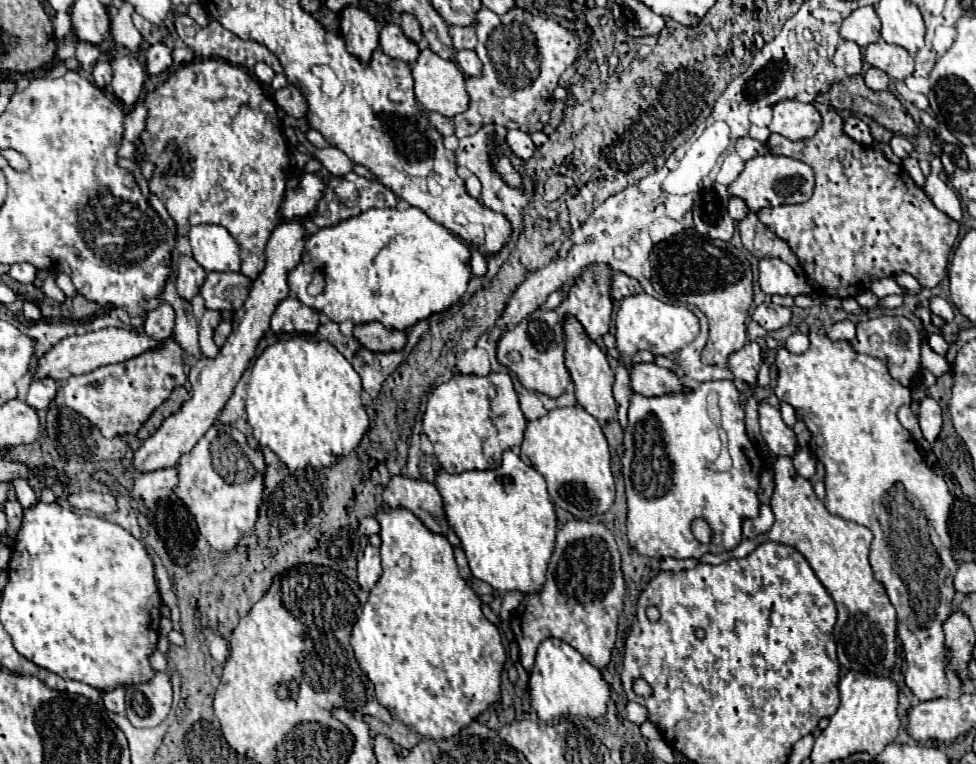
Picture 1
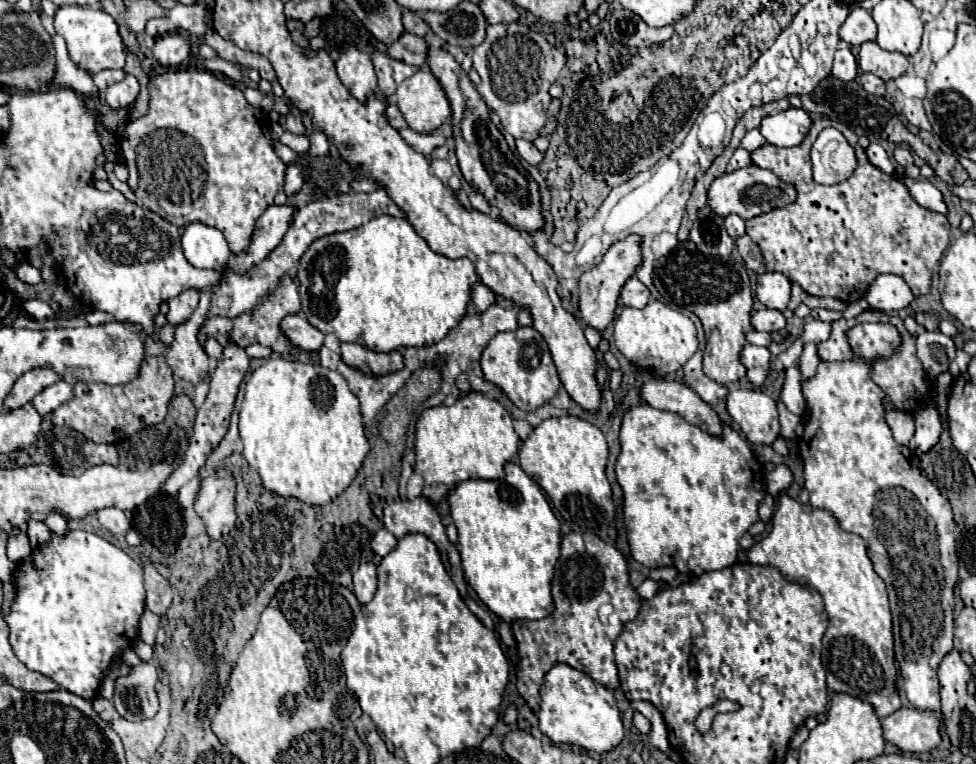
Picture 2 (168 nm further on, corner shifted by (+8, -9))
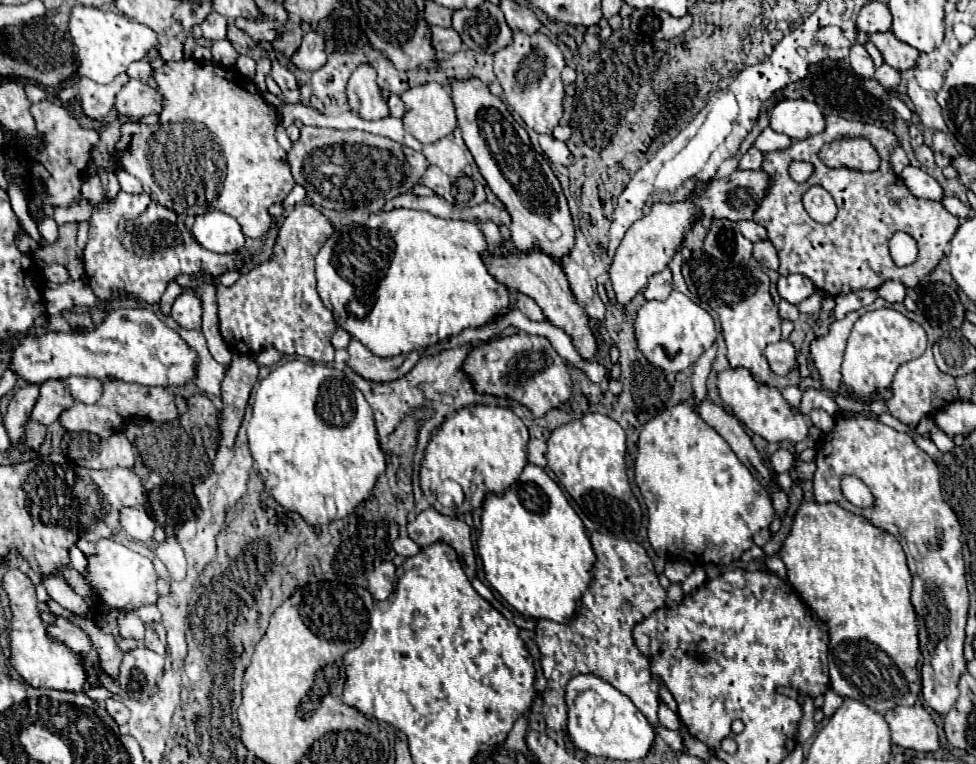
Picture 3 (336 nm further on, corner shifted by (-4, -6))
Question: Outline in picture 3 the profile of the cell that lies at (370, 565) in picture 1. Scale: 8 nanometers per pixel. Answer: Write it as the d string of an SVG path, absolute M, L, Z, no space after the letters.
M384 561L384 563L380 563L380 565L374 569L374 573L368 577L368 591L372 593L372 597L374 597L376 601L386 599L386 597L392 593L392 589L394 589L394 579L396 579L394 571L396 571L394 563Z

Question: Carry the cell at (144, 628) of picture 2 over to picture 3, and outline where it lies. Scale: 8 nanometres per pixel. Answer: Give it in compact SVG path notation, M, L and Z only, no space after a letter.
M148 627L146 629L146 637L144 637L144 645L148 647L148 649L152 649L152 651L156 651L158 655L166 655L166 643L160 639L160 635L152 629L152 627Z

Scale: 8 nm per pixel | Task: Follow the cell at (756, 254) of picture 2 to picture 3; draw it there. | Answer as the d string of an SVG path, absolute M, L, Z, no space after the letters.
M756 241L754 243L754 257L756 261L760 261L764 267L768 269L778 269L778 257L776 257L776 249L770 241Z

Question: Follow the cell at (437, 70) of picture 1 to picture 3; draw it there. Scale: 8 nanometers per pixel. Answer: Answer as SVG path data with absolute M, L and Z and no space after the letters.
M428 81L404 91L400 99L406 105L406 115L402 117L404 129L420 143L436 143L456 129L454 103L448 87Z

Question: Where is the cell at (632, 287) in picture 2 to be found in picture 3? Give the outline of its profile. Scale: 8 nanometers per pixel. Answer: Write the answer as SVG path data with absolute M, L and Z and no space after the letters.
M664 269L664 271L650 277L648 287L644 291L644 297L648 301L652 301L652 299L662 301L670 295L670 291L672 291L672 275L670 275L670 269Z

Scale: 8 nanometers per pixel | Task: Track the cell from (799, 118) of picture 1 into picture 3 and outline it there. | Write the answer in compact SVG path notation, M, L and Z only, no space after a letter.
M784 99L770 115L770 127L788 135L792 141L824 131L824 115L820 107L806 99Z

